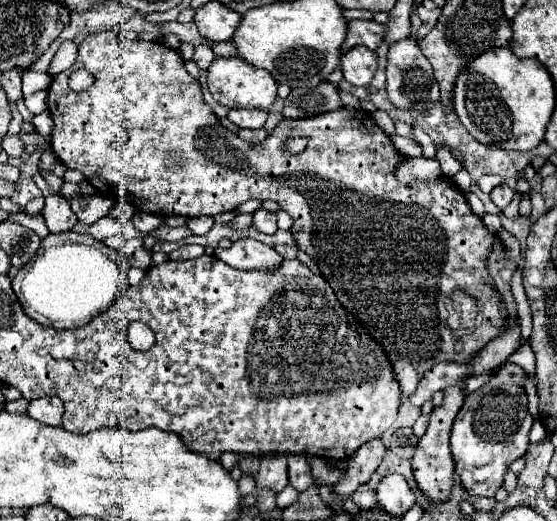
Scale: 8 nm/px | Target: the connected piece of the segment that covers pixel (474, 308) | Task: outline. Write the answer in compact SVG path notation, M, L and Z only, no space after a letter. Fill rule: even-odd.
M102 31L102 33L94 33L88 35L80 45L78 45L78 59L76 63L58 73L48 89L48 113L54 119L54 135L52 135L52 151L56 153L56 157L68 167L68 169L76 169L82 171L86 175L86 181L100 193L100 195L110 195L116 201L124 201L130 203L132 207L136 207L138 211L146 211L146 213L154 213L154 215L162 215L162 217L170 217L170 215L184 215L184 217L200 217L200 215L208 215L214 217L218 213L226 213L236 209L240 203L248 201L248 199L272 199L276 201L292 219L294 219L294 227L290 229L294 235L296 245L310 255L314 261L318 261L320 273L326 277L326 281L330 283L330 287L334 289L338 301L342 303L342 307L346 307L346 311L350 311L358 323L362 323L362 327L366 329L366 333L378 341L378 345L382 347L382 351L386 351L386 357L390 359L390 365L394 367L394 375L398 379L400 391L402 391L402 401L406 401L414 391L418 381L422 379L422 375L434 365L436 357L438 361L458 361L464 363L468 361L478 349L482 349L490 339L494 339L500 331L502 325L506 321L506 307L502 313L502 299L498 295L498 291L494 289L494 283L486 271L486 257L492 249L492 241L494 235L486 229L486 225L482 223L480 217L476 217L464 197L464 193L460 189L454 189L446 179L436 179L436 181L422 181L422 183L412 183L412 185L402 185L396 181L394 177L394 167L400 161L400 153L394 149L390 137L372 121L370 113L364 109L348 109L342 107L338 111L330 111L326 115L316 115L310 119L282 119L276 129L258 145L246 143L242 141L236 133L224 129L220 125L220 121L216 121L216 115L212 111L210 105L206 105L204 97L202 97L202 89L200 83L186 71L184 67L184 59L176 49L166 47L164 43L156 43L156 41L128 41L128 39L118 39L120 33L116 31ZM76 69L88 69L90 73L94 73L96 83L88 89L88 91L72 91L68 85L68 77L72 71ZM290 137L304 137L308 141L306 149L298 155L290 155L282 151L282 143Z

